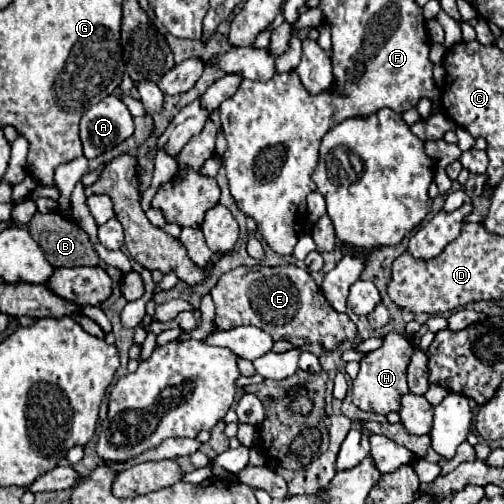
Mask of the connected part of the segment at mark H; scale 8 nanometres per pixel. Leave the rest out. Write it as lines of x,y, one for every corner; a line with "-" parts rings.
387,334
385,342
379,350
371,352
363,362
359,376
355,378
355,406
365,412
377,412
377,414
389,414
399,410
399,396
407,394
407,364
413,356
413,344
403,338
401,334

